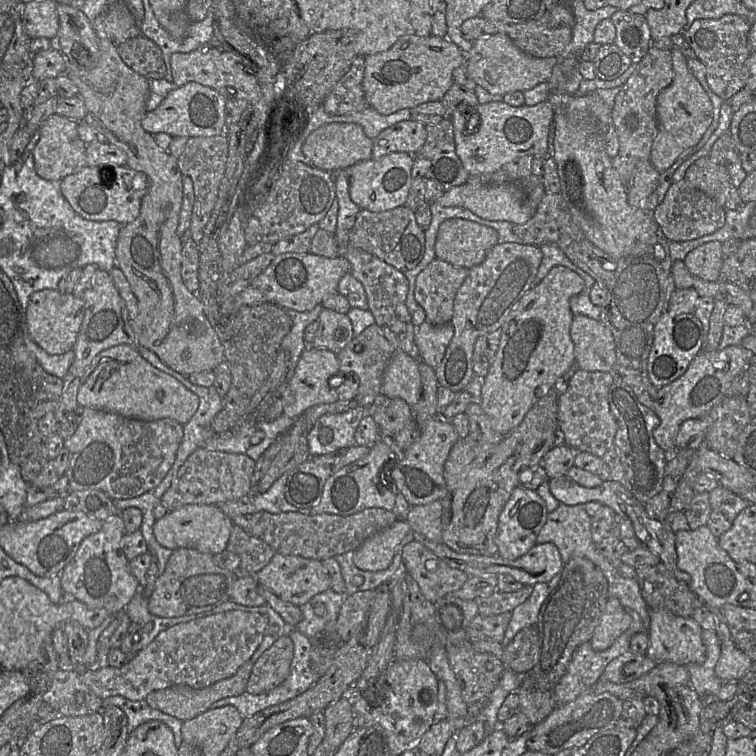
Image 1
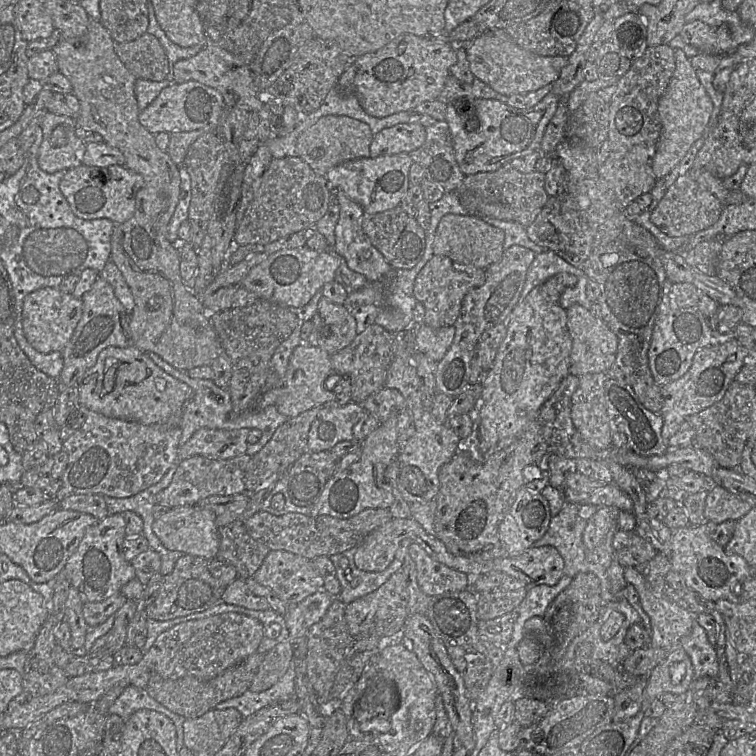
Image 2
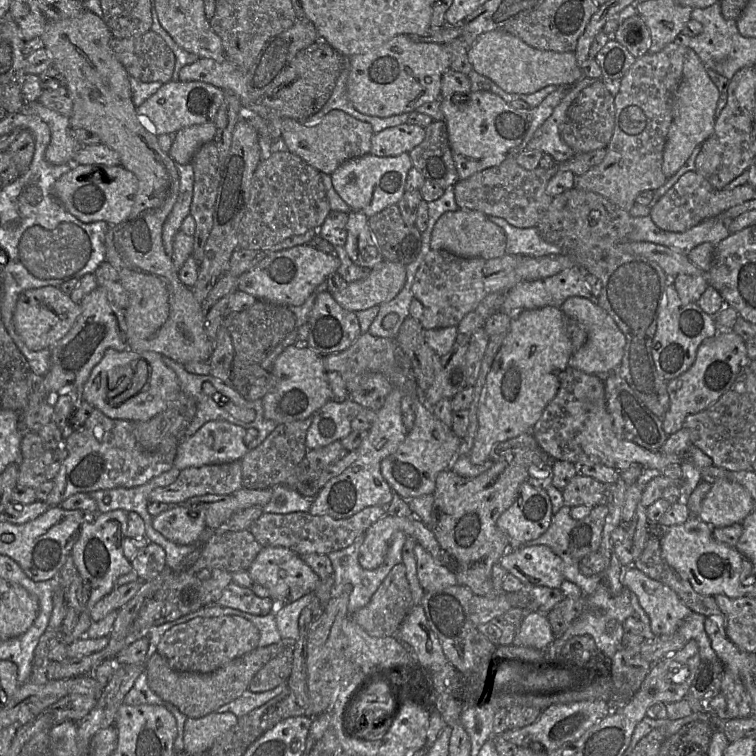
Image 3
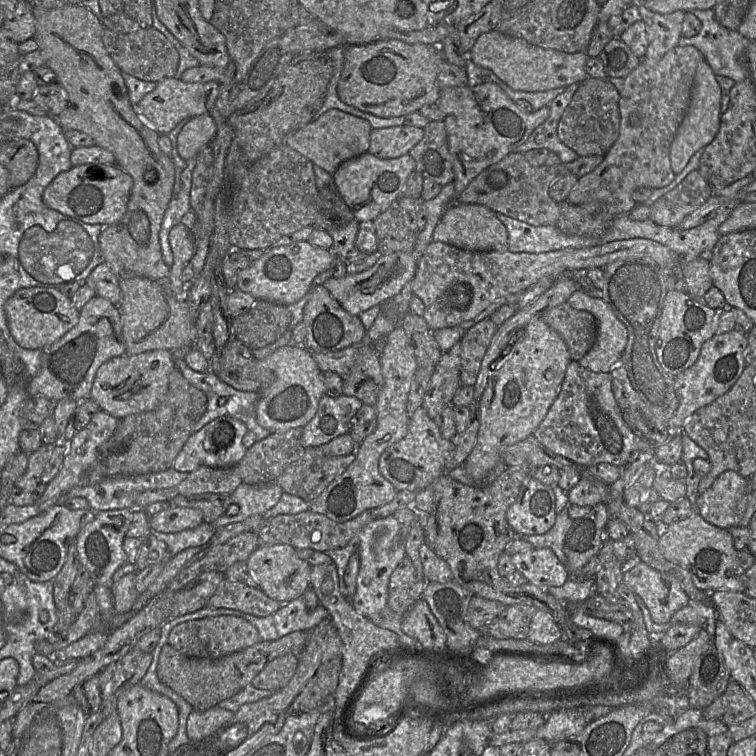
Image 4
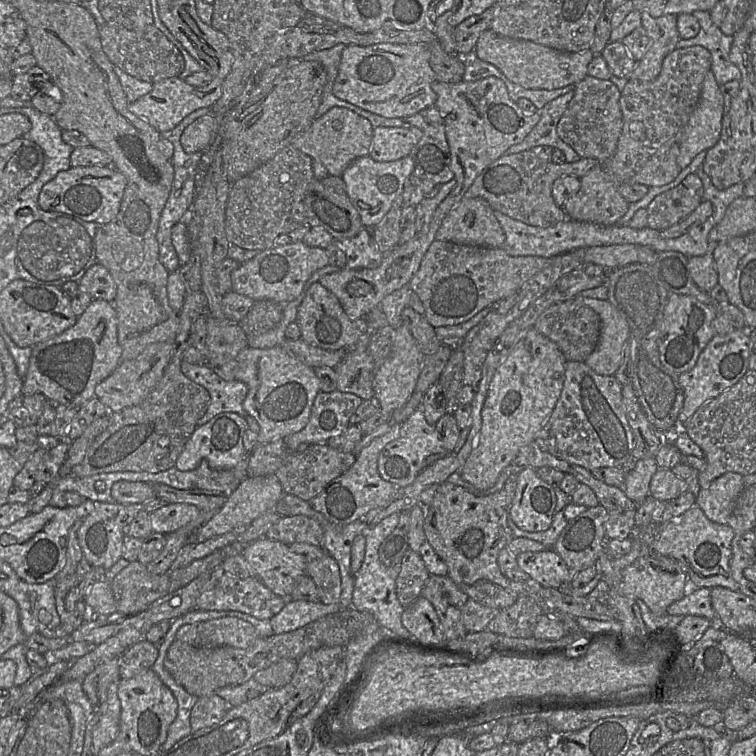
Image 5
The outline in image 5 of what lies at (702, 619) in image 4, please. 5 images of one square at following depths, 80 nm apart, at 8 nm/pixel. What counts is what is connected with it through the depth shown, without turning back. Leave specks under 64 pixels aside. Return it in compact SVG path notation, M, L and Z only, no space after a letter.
M690 588L683 598L668 606L667 614L703 616L711 620L712 624L717 624L718 617L712 607L710 593L711 588Z

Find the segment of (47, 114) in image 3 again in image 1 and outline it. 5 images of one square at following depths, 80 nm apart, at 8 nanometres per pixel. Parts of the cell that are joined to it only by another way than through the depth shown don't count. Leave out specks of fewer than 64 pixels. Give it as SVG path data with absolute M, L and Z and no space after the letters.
M55 113L40 126L41 137L34 149L34 162L35 170L41 178L61 181L87 166L87 144L78 135L79 122L82 121L74 121Z

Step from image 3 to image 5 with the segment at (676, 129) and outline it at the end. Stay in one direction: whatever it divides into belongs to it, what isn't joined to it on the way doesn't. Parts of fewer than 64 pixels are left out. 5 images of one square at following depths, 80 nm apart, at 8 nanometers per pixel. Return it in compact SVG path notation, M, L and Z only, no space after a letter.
M709 70L705 76L697 106L682 135L677 156L681 170L686 168L697 154L712 148L720 138L724 98L715 76Z

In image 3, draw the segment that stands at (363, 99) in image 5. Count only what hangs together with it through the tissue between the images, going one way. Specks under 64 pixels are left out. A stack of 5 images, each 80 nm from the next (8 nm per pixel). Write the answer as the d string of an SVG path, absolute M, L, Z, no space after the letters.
M397 35L381 46L349 57L347 96L362 114L379 118L410 113L427 102L440 100L442 75L450 69L451 54L447 44L414 42L408 35Z

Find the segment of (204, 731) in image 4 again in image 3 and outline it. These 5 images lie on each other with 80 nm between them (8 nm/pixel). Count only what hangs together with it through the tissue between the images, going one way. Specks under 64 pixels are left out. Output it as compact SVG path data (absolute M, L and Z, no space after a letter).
M212 712L201 718L187 718L184 725L184 751L203 754L239 721L232 712Z

